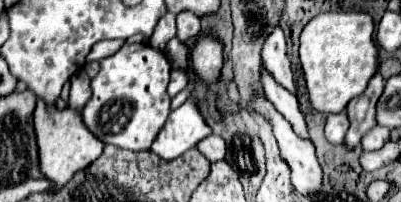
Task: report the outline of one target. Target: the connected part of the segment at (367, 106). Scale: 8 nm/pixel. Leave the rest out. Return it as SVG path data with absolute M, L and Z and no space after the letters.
M377 73L371 81L369 81L369 87L365 89L365 93L361 93L359 97L355 97L353 101L349 101L347 105L347 113L349 113L349 121L351 121L351 127L347 131L347 137L345 137L345 143L349 147L357 147L361 143L361 137L377 125L375 121L375 105L383 93L383 85L385 85L385 79Z

